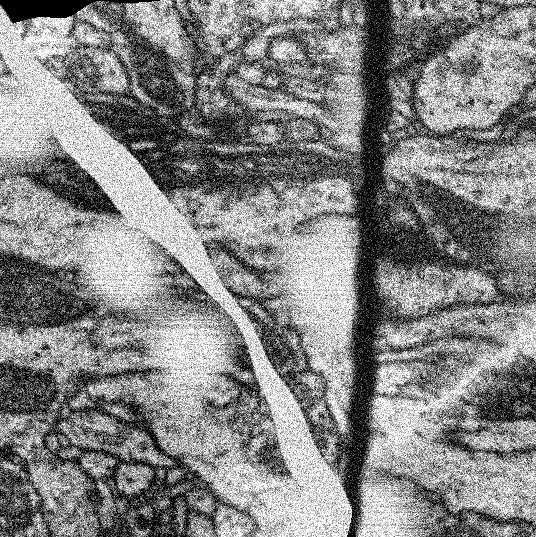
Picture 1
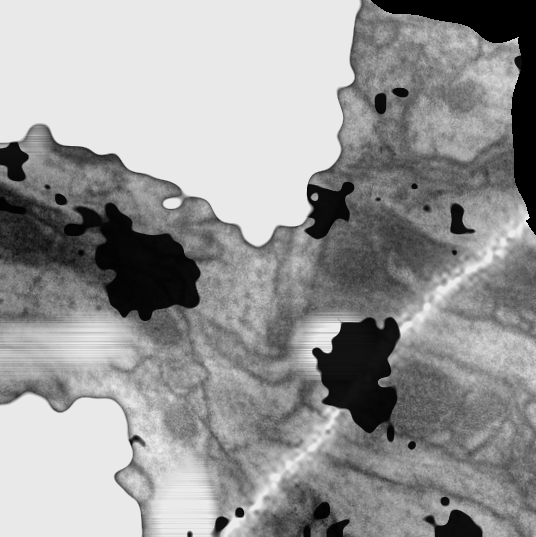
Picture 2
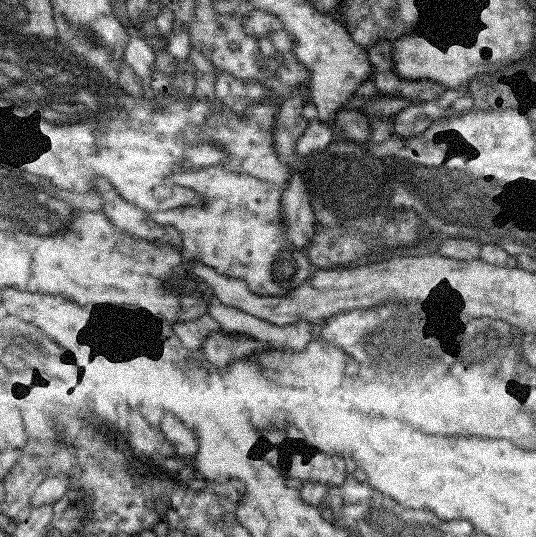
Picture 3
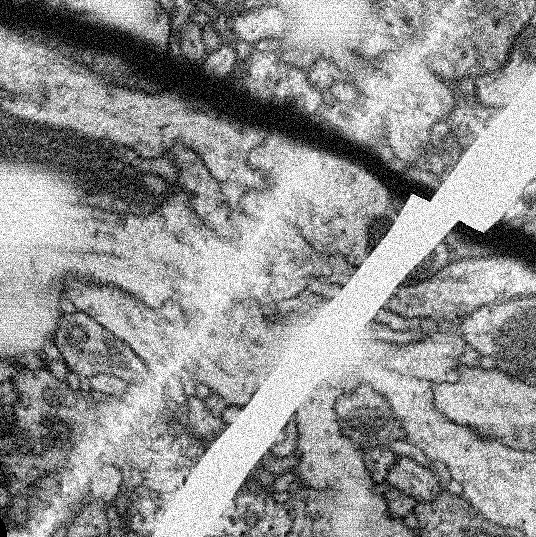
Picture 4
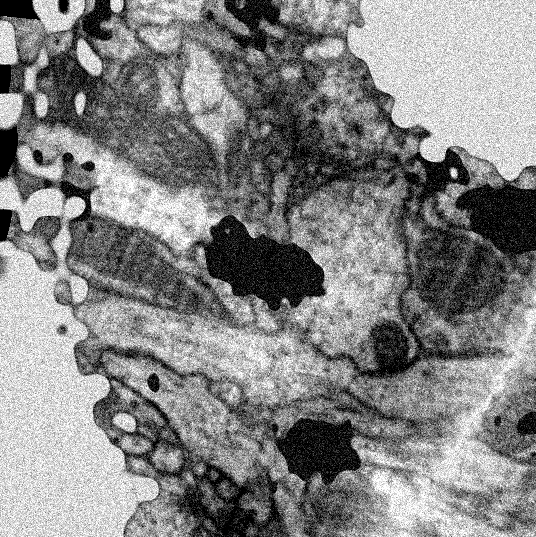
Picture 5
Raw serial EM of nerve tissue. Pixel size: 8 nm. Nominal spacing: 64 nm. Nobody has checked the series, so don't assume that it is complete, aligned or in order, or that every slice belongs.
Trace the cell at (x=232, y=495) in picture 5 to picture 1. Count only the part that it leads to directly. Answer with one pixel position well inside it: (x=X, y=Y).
(x=199, y=500)

